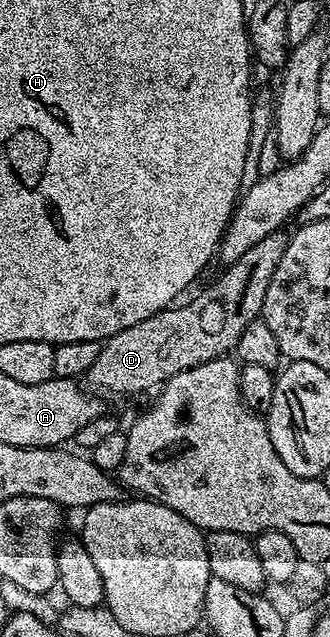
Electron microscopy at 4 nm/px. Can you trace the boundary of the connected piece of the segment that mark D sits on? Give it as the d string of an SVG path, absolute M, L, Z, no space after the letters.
M279 231L260 239L236 263L225 266L223 273L207 289L203 288L188 307L161 309L156 315L107 338L88 379L114 393L142 393L165 384L180 371L233 352L245 327L259 320L268 283L272 283L272 275L276 275L276 267L280 267L280 259L290 242L290 237L284 234Z

